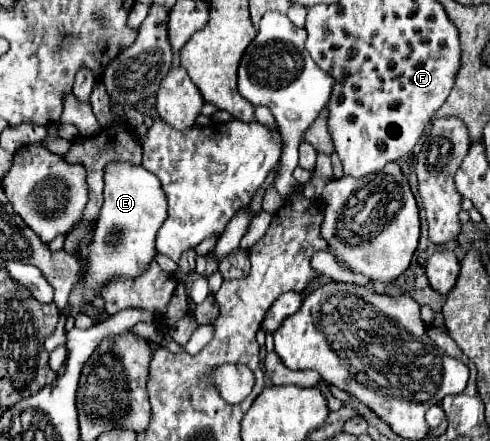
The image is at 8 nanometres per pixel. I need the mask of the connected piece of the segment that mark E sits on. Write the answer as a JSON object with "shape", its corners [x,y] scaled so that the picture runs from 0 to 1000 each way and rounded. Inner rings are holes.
{"shape":[[[239,367],[218,376],[214,395],[214,458],[206,472],[206,485],[194,508],[190,540],[178,558],[182,590],[165,594],[169,599],[169,626],[161,639],[149,649],[141,667],[141,689],[124,703],[120,735],[129,735],[129,717],[153,717],[186,689],[214,639],[227,630],[280,630],[292,621],[320,567],[316,567],[316,531],[324,512],[341,494],[341,444],[333,440],[329,413],[316,395],[296,385],[292,376],[271,376],[255,367]],[[243,531],[243,540],[235,540]]]}

